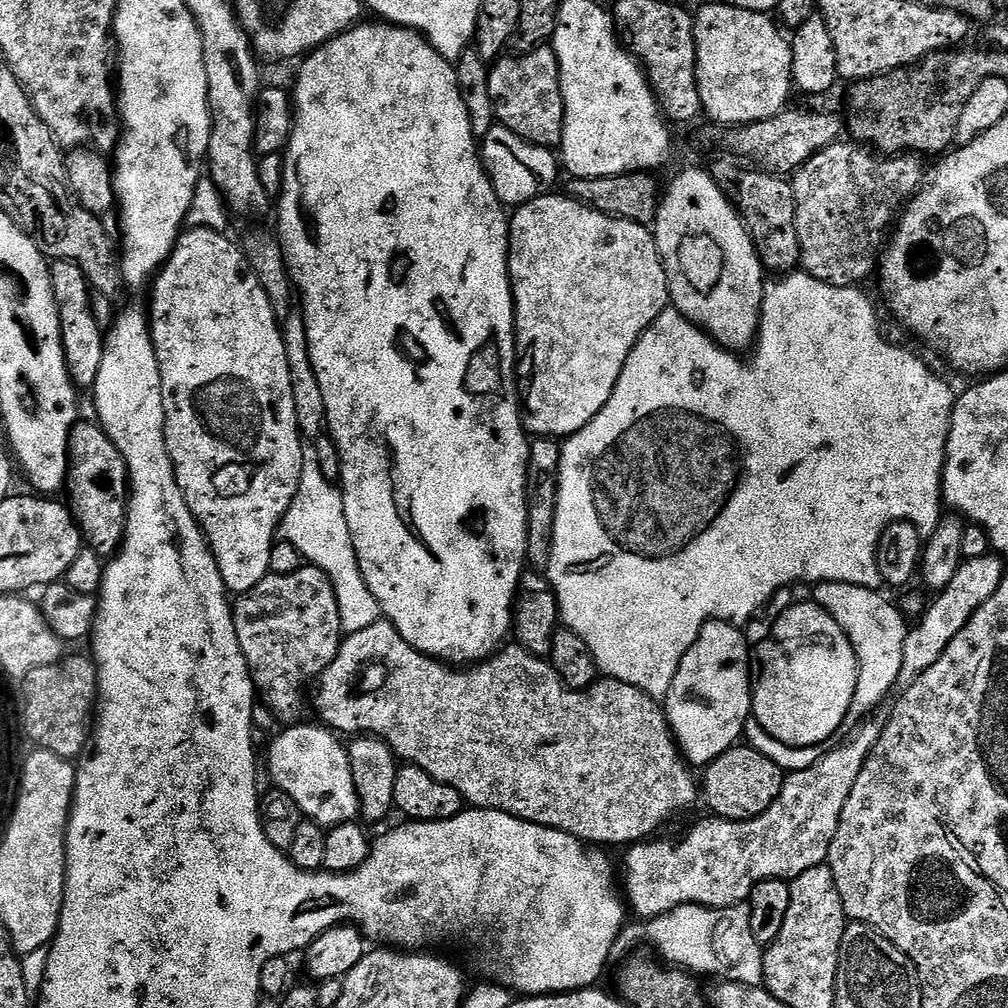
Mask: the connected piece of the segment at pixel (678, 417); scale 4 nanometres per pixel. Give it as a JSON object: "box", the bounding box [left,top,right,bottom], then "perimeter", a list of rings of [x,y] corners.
{"box":[546,270,954,702],"perimeter":[[[793,270],[793,271],[791,271],[791,272],[789,272],[789,273],[787,273],[787,274],[784,274],[784,275],[781,275],[781,276],[780,276],[780,277],[779,277],[779,278],[776,278],[776,279],[773,279],[773,280],[776,280],[776,281],[774,281],[774,282],[773,282],[773,284],[772,284],[772,281],[771,281],[771,283],[769,283],[769,284],[768,284],[768,285],[767,285],[767,287],[765,287],[765,289],[764,289],[764,301],[763,301],[763,302],[762,302],[762,310],[761,310],[761,311],[760,311],[760,330],[759,330],[759,333],[758,333],[758,335],[757,335],[757,338],[756,338],[756,343],[755,343],[755,345],[754,345],[754,347],[753,347],[753,348],[752,348],[752,349],[751,349],[751,352],[750,352],[750,355],[749,355],[749,356],[748,356],[748,357],[747,357],[747,358],[745,358],[745,357],[744,357],[744,356],[743,356],[743,355],[740,355],[740,354],[737,354],[737,353],[734,353],[734,352],[729,352],[729,351],[728,351],[728,349],[726,349],[726,348],[722,348],[722,347],[720,347],[720,345],[719,345],[719,344],[717,344],[717,343],[716,343],[716,341],[715,341],[715,340],[713,340],[713,339],[712,339],[712,337],[711,337],[711,336],[709,336],[709,335],[708,335],[708,333],[706,333],[706,332],[704,332],[704,331],[702,331],[702,329],[700,329],[700,328],[697,328],[697,327],[696,327],[696,325],[694,325],[694,324],[692,324],[692,323],[691,323],[691,322],[689,322],[689,321],[688,321],[688,319],[687,319],[687,318],[685,318],[685,316],[684,316],[684,315],[682,315],[682,314],[681,314],[681,313],[680,313],[680,312],[679,312],[679,310],[678,310],[678,309],[676,309],[676,308],[675,308],[675,307],[674,307],[674,306],[670,306],[670,307],[668,307],[668,308],[667,308],[667,310],[665,310],[665,311],[664,311],[664,312],[663,312],[663,313],[662,313],[662,314],[658,314],[658,318],[657,318],[657,319],[656,319],[656,320],[655,320],[655,322],[654,322],[654,323],[653,323],[653,324],[652,324],[652,325],[650,325],[650,326],[649,326],[649,328],[648,328],[648,329],[647,329],[647,330],[646,330],[646,331],[645,331],[645,332],[644,332],[644,333],[643,333],[643,334],[642,334],[642,338],[641,338],[641,339],[640,339],[640,341],[638,341],[638,342],[637,342],[637,344],[636,344],[636,345],[635,345],[635,346],[634,346],[634,350],[633,350],[633,351],[632,351],[632,352],[631,352],[631,354],[630,354],[630,355],[629,355],[629,356],[628,356],[628,357],[627,357],[627,358],[626,358],[626,366],[625,366],[625,367],[624,367],[624,369],[623,369],[623,370],[622,370],[622,374],[621,374],[621,375],[620,375],[620,377],[619,377],[619,378],[618,378],[618,382],[617,382],[617,383],[616,383],[616,385],[615,385],[615,386],[614,386],[614,394],[610,394],[610,402],[606,402],[606,406],[602,406],[602,410],[601,410],[601,411],[600,411],[600,413],[599,413],[599,414],[598,414],[598,415],[596,415],[596,416],[595,416],[595,418],[594,418],[594,419],[593,419],[593,420],[592,420],[592,421],[591,421],[591,422],[590,422],[590,423],[589,423],[589,424],[587,424],[587,426],[585,426],[585,428],[583,428],[583,429],[582,429],[582,430],[578,430],[578,431],[577,431],[577,432],[576,432],[576,433],[574,433],[574,435],[573,435],[573,436],[570,436],[570,437],[567,437],[567,439],[565,439],[565,440],[564,440],[564,441],[563,441],[563,444],[562,444],[562,447],[561,447],[561,450],[560,450],[560,474],[559,474],[559,477],[558,477],[558,479],[559,479],[559,482],[560,482],[560,489],[559,489],[559,490],[558,490],[558,502],[557,502],[557,503],[556,503],[556,521],[555,521],[555,522],[554,522],[554,538],[553,538],[553,539],[552,539],[552,553],[551,553],[551,554],[550,554],[550,562],[549,562],[549,563],[548,563],[548,567],[547,567],[547,569],[546,569],[546,579],[547,579],[547,581],[548,581],[548,583],[549,583],[549,585],[550,585],[550,587],[551,587],[551,588],[552,588],[552,589],[553,589],[553,590],[554,590],[554,591],[556,591],[556,601],[557,601],[557,602],[558,602],[558,606],[559,606],[559,607],[560,607],[560,619],[561,619],[561,621],[563,621],[563,623],[564,623],[564,624],[565,624],[565,625],[566,625],[566,627],[567,627],[567,628],[569,628],[569,629],[570,629],[570,630],[574,630],[574,634],[578,634],[578,638],[582,638],[582,642],[586,642],[586,646],[587,646],[587,647],[588,647],[588,649],[589,649],[589,650],[590,650],[590,654],[591,654],[591,655],[592,655],[592,656],[593,656],[593,658],[594,658],[594,659],[595,659],[595,660],[596,660],[596,666],[597,666],[597,669],[599,669],[599,671],[600,671],[600,672],[601,672],[601,673],[603,673],[603,675],[604,675],[604,676],[605,676],[605,677],[608,677],[608,678],[611,678],[611,679],[614,679],[614,680],[621,680],[621,681],[622,681],[622,682],[626,682],[626,683],[627,683],[627,684],[629,684],[629,685],[630,685],[630,686],[634,686],[634,687],[635,687],[635,688],[637,688],[637,689],[638,689],[638,690],[642,690],[642,691],[643,691],[643,692],[644,692],[644,693],[646,693],[646,694],[647,694],[647,695],[648,695],[648,696],[649,696],[649,698],[651,698],[651,699],[652,699],[652,700],[655,700],[655,701],[657,701],[657,702],[664,702],[664,701],[667,701],[667,699],[668,699],[668,695],[669,695],[669,694],[670,694],[670,686],[674,686],[674,674],[678,674],[678,666],[679,666],[679,665],[680,665],[680,663],[681,663],[681,662],[682,662],[682,658],[683,658],[683,657],[684,657],[684,655],[685,655],[685,654],[686,654],[686,650],[690,650],[690,646],[694,646],[694,642],[695,642],[695,641],[696,641],[696,639],[697,639],[697,638],[698,638],[698,634],[699,634],[699,633],[700,633],[700,631],[701,631],[701,630],[702,630],[702,626],[703,626],[703,625],[704,625],[704,624],[705,624],[705,623],[706,623],[706,622],[710,622],[710,621],[711,621],[711,620],[725,620],[725,621],[726,621],[726,622],[727,622],[727,623],[728,623],[728,624],[735,624],[735,625],[737,625],[737,626],[744,626],[744,623],[746,623],[746,622],[747,622],[747,620],[748,620],[748,619],[750,619],[750,618],[751,618],[751,616],[752,616],[752,615],[754,615],[754,614],[755,614],[755,612],[756,612],[756,611],[758,611],[758,610],[759,610],[759,608],[760,608],[760,607],[762,607],[762,606],[763,606],[763,604],[764,604],[764,603],[766,603],[766,602],[767,602],[767,600],[768,600],[768,599],[770,599],[770,598],[771,598],[771,596],[772,596],[772,595],[774,595],[774,594],[775,594],[775,592],[780,592],[780,591],[782,591],[782,590],[783,590],[783,588],[784,588],[784,587],[786,587],[786,586],[787,586],[787,584],[796,584],[796,583],[800,583],[800,584],[809,584],[809,586],[815,586],[815,585],[818,585],[818,584],[825,584],[825,583],[826,583],[826,582],[846,582],[846,583],[847,583],[847,584],[853,584],[853,585],[854,585],[854,586],[862,586],[862,587],[863,587],[863,588],[874,588],[874,589],[879,589],[879,588],[880,588],[880,587],[881,587],[881,584],[882,584],[882,581],[881,581],[881,579],[880,579],[880,571],[879,571],[879,570],[878,570],[878,566],[877,566],[877,565],[876,565],[876,547],[877,547],[877,546],[878,546],[878,542],[879,542],[879,541],[880,541],[880,539],[881,539],[881,538],[882,538],[882,534],[883,534],[883,533],[884,533],[884,531],[885,531],[885,530],[886,530],[886,526],[890,526],[890,525],[891,525],[891,524],[892,524],[892,523],[893,523],[893,522],[894,522],[894,521],[895,521],[895,520],[907,520],[907,521],[908,521],[908,523],[909,523],[909,524],[915,524],[915,525],[916,525],[916,528],[917,528],[917,529],[918,529],[918,531],[920,531],[920,534],[921,534],[921,537],[924,537],[924,538],[927,538],[927,537],[928,537],[928,536],[929,536],[929,535],[930,535],[930,534],[934,534],[934,530],[935,530],[935,529],[936,529],[936,527],[937,527],[937,526],[938,526],[938,522],[939,522],[939,521],[940,521],[940,520],[941,520],[941,518],[942,518],[942,511],[941,511],[941,512],[940,512],[940,508],[941,508],[941,509],[942,509],[942,489],[943,489],[943,486],[944,486],[944,459],[945,459],[945,458],[946,458],[946,446],[947,446],[947,445],[948,445],[948,427],[950,427],[950,425],[951,425],[951,424],[952,424],[952,405],[953,405],[953,403],[954,403],[954,391],[953,391],[953,392],[952,392],[952,388],[951,388],[951,386],[950,386],[950,385],[948,385],[948,384],[947,384],[947,382],[946,382],[946,381],[944,381],[944,380],[943,380],[943,378],[942,378],[942,377],[940,377],[940,376],[935,376],[935,374],[934,374],[934,373],[932,373],[932,372],[931,372],[931,370],[930,370],[930,369],[928,369],[928,368],[927,368],[927,366],[926,366],[926,365],[924,365],[924,364],[923,364],[923,362],[922,362],[922,361],[920,361],[920,360],[919,360],[919,358],[918,358],[918,357],[916,357],[916,356],[915,356],[915,354],[914,354],[914,353],[912,353],[912,352],[911,352],[911,350],[910,350],[910,349],[908,349],[908,348],[903,348],[903,346],[902,346],[902,345],[900,345],[900,344],[891,344],[891,342],[890,342],[890,341],[888,341],[888,340],[884,340],[884,336],[883,336],[883,334],[882,334],[882,333],[880,333],[880,320],[879,320],[879,318],[878,318],[878,317],[876,317],[876,308],[875,308],[875,306],[874,306],[874,305],[872,305],[872,304],[871,304],[871,302],[870,302],[870,301],[868,301],[868,300],[867,300],[867,298],[866,298],[866,297],[864,297],[864,296],[863,296],[863,294],[862,294],[862,293],[860,293],[860,291],[861,291],[861,289],[860,289],[860,288],[859,288],[859,287],[854,287],[854,288],[835,288],[835,287],[834,287],[834,286],[830,286],[830,285],[829,285],[829,284],[827,284],[827,283],[826,283],[826,282],[818,282],[818,278],[814,278],[814,277],[813,277],[813,276],[811,276],[811,275],[810,275],[810,274],[809,274],[809,273],[808,273],[808,272],[806,272],[806,271],[803,271],[803,270]]]}

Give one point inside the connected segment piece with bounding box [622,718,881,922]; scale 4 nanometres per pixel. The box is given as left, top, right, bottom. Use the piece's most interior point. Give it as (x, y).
(717, 863)

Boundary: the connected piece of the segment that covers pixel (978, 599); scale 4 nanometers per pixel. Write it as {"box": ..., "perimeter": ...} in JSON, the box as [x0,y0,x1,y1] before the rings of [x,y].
{"box":[899,554,1005,685],"perimeter":[[[989,554],[965,560],[960,565],[950,586],[946,586],[943,592],[935,597],[933,604],[931,601],[925,607],[919,619],[908,629],[908,637],[902,648],[902,670],[899,679],[901,685],[912,684],[923,672],[930,670],[930,666],[934,666],[938,658],[942,658],[946,646],[950,646],[952,639],[966,626],[966,622],[970,622],[982,602],[986,602],[986,598],[990,598],[990,594],[994,594],[994,590],[998,590],[1000,583],[1005,580],[1003,563],[1005,564],[1005,561],[999,555]]]}

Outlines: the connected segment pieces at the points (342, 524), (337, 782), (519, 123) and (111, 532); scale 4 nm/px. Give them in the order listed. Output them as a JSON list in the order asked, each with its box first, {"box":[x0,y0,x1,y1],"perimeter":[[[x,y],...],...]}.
[{"box":[279,447,382,633],"perimeter":[[[305,447],[302,474],[298,482],[298,494],[294,494],[294,502],[288,513],[284,515],[279,533],[293,544],[301,558],[307,561],[311,567],[321,568],[330,578],[330,582],[334,586],[334,594],[338,598],[340,627],[345,633],[366,630],[366,626],[374,626],[374,622],[378,622],[382,618],[378,598],[374,598],[374,594],[370,594],[370,586],[366,586],[366,578],[358,566],[358,558],[354,550],[354,538],[350,538],[350,526],[346,522],[344,494],[337,485],[326,482],[326,477],[322,475],[322,470],[318,466],[318,454],[315,447]]]},{"box":[268,722,360,829],"perimeter":[[[301,722],[285,727],[272,740],[268,748],[268,776],[275,787],[281,792],[290,794],[300,808],[301,817],[321,824],[324,829],[336,828],[340,824],[347,824],[357,819],[360,803],[358,790],[354,790],[354,774],[350,770],[350,758],[345,741],[337,733],[321,726],[319,723],[308,724]]]},{"box":[488,46,564,149],"perimeter":[[[551,46],[519,54],[504,54],[488,69],[490,101],[495,119],[518,138],[555,149],[564,133],[564,103],[560,89],[558,58]]]},{"box":[66,419,128,558],"perimeter":[[[81,419],[68,439],[68,479],[66,503],[80,527],[80,535],[87,547],[99,556],[111,558],[124,543],[124,527],[128,525],[128,467],[114,442],[99,423]]]}]

